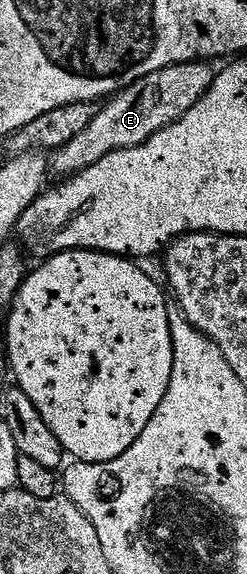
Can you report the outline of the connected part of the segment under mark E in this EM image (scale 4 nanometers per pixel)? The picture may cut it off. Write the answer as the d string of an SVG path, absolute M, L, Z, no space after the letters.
M210 61L186 62L185 64L173 64L169 68L161 68L161 72L149 72L149 76L141 76L141 80L129 84L118 94L106 99L96 109L89 128L84 128L77 136L73 136L73 140L69 140L69 144L65 144L60 150L54 151L50 155L50 169L54 173L56 170L57 173L63 174L59 176L74 176L85 168L97 164L97 160L101 160L113 152L137 148L141 144L145 144L157 132L169 128L174 122L184 118L203 99L205 92L209 92L217 73L216 67L211 66L214 65Z

